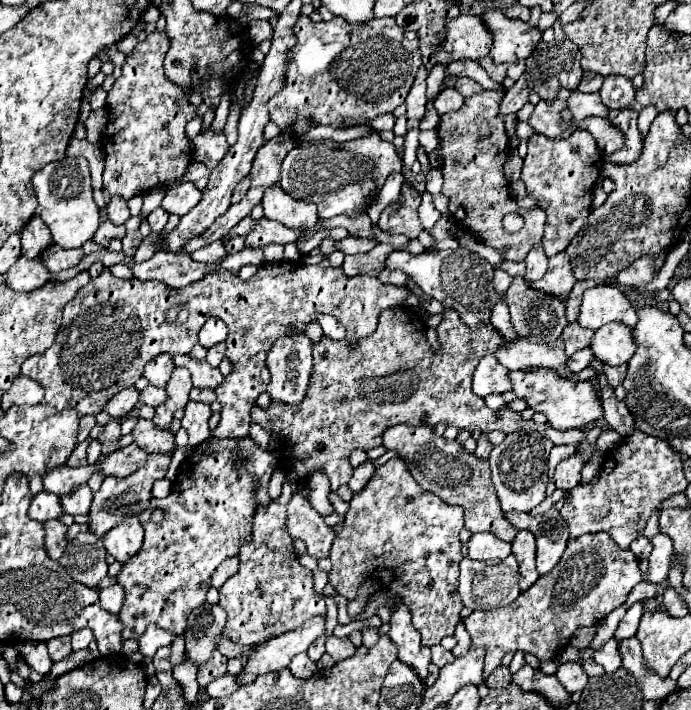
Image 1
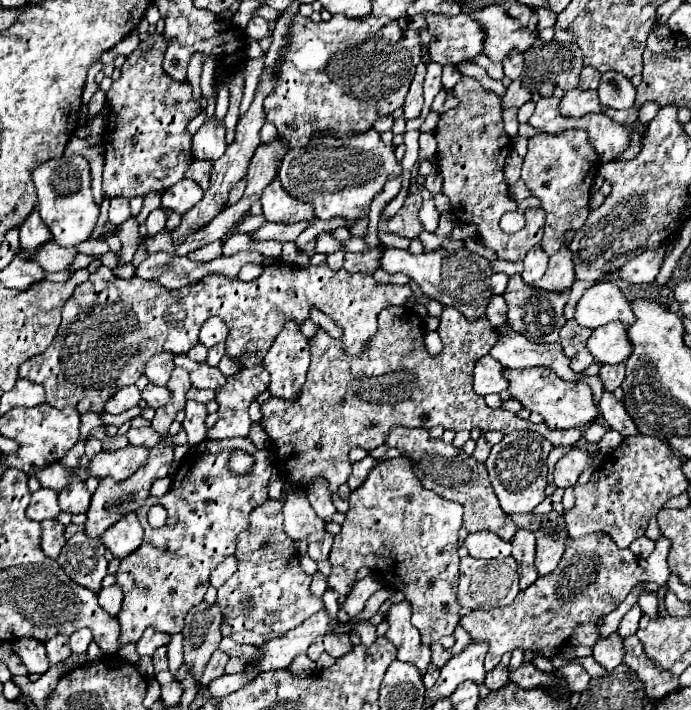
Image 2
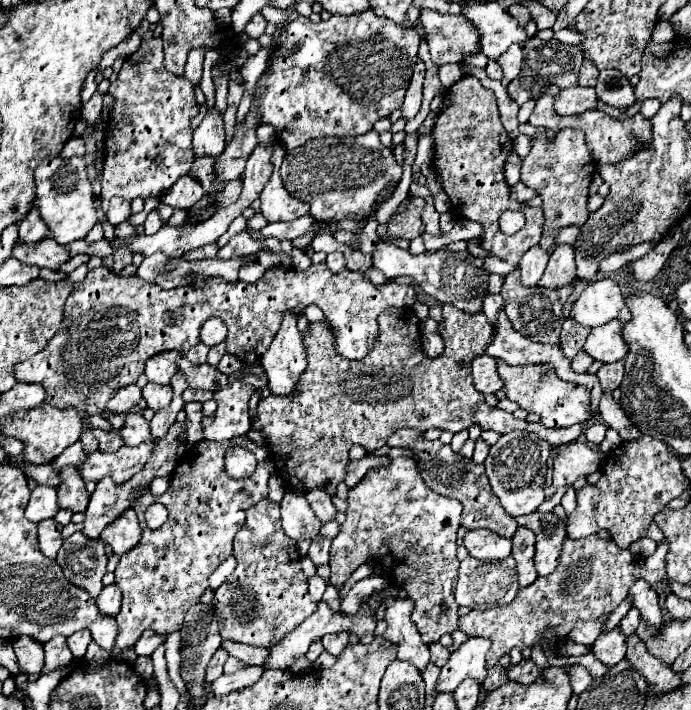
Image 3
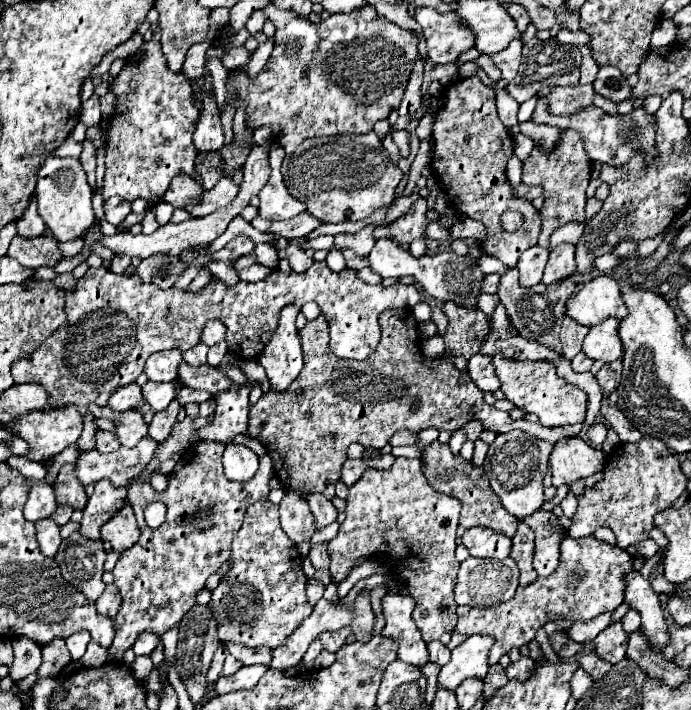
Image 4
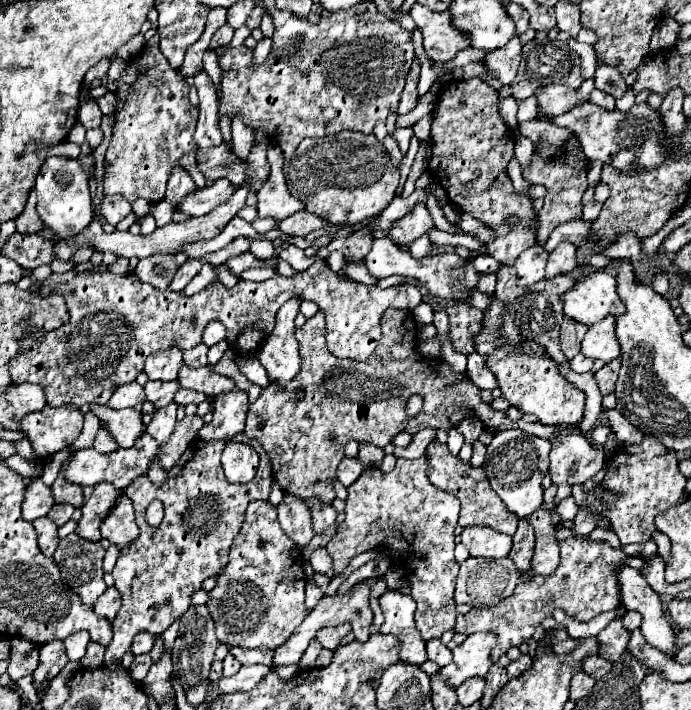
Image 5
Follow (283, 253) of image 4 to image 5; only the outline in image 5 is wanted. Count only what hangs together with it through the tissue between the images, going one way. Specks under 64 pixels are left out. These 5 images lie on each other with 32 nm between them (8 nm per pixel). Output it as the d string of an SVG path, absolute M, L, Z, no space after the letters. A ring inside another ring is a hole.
M290 244L286 249L281 251L279 256L287 261L296 272L307 270L316 260L319 260L316 255L306 256L304 250L293 244Z

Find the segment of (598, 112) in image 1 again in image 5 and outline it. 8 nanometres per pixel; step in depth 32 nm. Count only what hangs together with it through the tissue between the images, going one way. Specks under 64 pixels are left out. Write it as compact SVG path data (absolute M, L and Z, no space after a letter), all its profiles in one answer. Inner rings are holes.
M586 80L580 88L568 88L568 86L546 86L536 92L538 106L548 116L558 116L564 112L570 112L576 104L590 102L590 94L594 90L594 80Z

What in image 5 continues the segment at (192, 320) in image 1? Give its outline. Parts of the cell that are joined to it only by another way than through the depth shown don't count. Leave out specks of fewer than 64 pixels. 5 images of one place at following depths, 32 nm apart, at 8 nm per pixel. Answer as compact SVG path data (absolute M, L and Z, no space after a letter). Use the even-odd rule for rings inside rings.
M324 260L314 262L306 272L294 274L290 278L282 274L274 274L270 280L264 282L244 282L240 280L234 288L226 288L222 282L214 282L206 286L202 292L194 296L186 296L184 292L172 292L172 290L158 290L152 284L140 282L134 274L112 274L112 272L92 272L86 270L84 274L64 272L54 274L50 280L42 282L40 292L46 296L50 292L60 292L66 300L70 320L68 324L56 328L54 332L46 334L42 340L34 340L34 336L28 336L22 340L22 350L18 358L10 362L10 374L12 384L40 384L46 392L46 400L50 406L84 406L84 404L106 404L116 390L116 386L134 382L136 376L142 372L144 362L150 354L166 350L166 348L180 348L190 350L192 346L202 342L202 332L210 320L220 320L226 326L226 340L230 348L235 352L248 356L260 350L264 340L272 334L272 328L276 324L276 312L280 306L290 300L292 296L304 300L312 300L320 306L326 320L326 346L328 350L338 358L352 358L352 360L366 360L374 348L380 342L380 318L384 310L388 308L402 308L402 310L414 310L422 296L416 286L412 284L398 284L390 288L380 286L366 286L362 282L354 282L346 272L330 272L328 264ZM230 390L214 398L214 420L206 424L198 436L202 440L224 440L230 442L232 436L244 432L246 412L248 412L248 394L246 390Z

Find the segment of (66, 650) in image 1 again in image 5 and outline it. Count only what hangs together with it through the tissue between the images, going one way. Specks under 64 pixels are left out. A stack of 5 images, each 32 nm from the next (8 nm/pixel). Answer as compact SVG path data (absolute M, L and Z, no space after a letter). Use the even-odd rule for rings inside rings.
M54 640L54 642L40 646L40 664L34 670L34 686L58 676L58 672L66 664L68 664L68 654L66 654L62 640Z

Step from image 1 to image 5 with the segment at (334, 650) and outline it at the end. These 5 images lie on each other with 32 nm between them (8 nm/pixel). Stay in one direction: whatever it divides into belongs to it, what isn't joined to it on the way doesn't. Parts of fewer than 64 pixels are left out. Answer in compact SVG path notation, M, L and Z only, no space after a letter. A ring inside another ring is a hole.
M342 624L342 626L338 626L338 628L322 628L322 630L316 634L316 638L318 638L318 642L320 642L324 648L328 648L328 650L334 652L334 650L340 646L342 638L344 638L350 630L352 630L350 624Z

